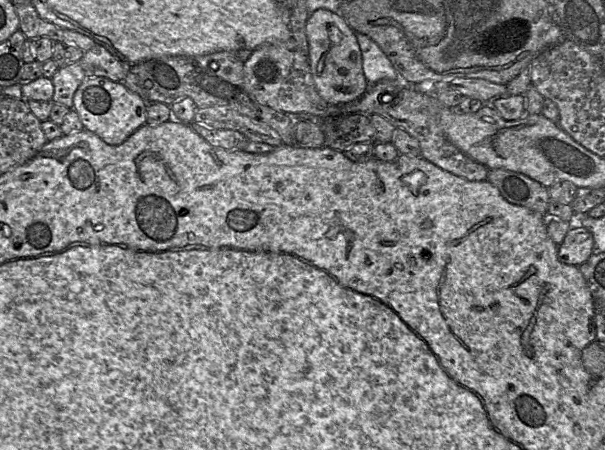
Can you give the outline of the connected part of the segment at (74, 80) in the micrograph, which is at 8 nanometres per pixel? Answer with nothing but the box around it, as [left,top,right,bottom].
[51,63,86,109]

